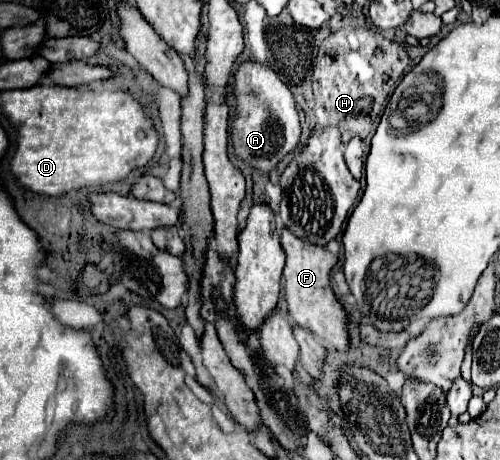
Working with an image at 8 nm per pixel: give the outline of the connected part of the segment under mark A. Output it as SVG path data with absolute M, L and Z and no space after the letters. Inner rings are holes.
M247 59L239 63L235 79L229 85L229 93L231 95L227 99L227 105L233 111L229 137L235 157L253 169L271 171L287 153L299 145L299 115L289 87L279 79L269 63Z

